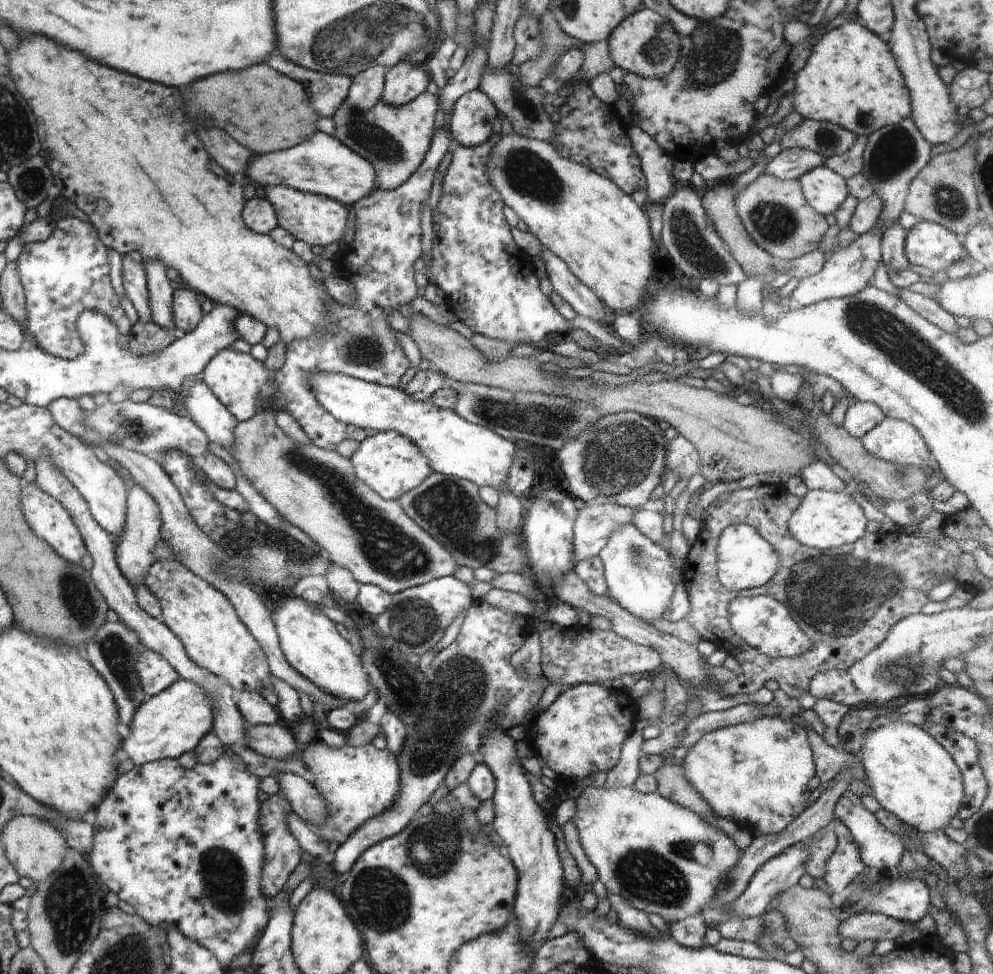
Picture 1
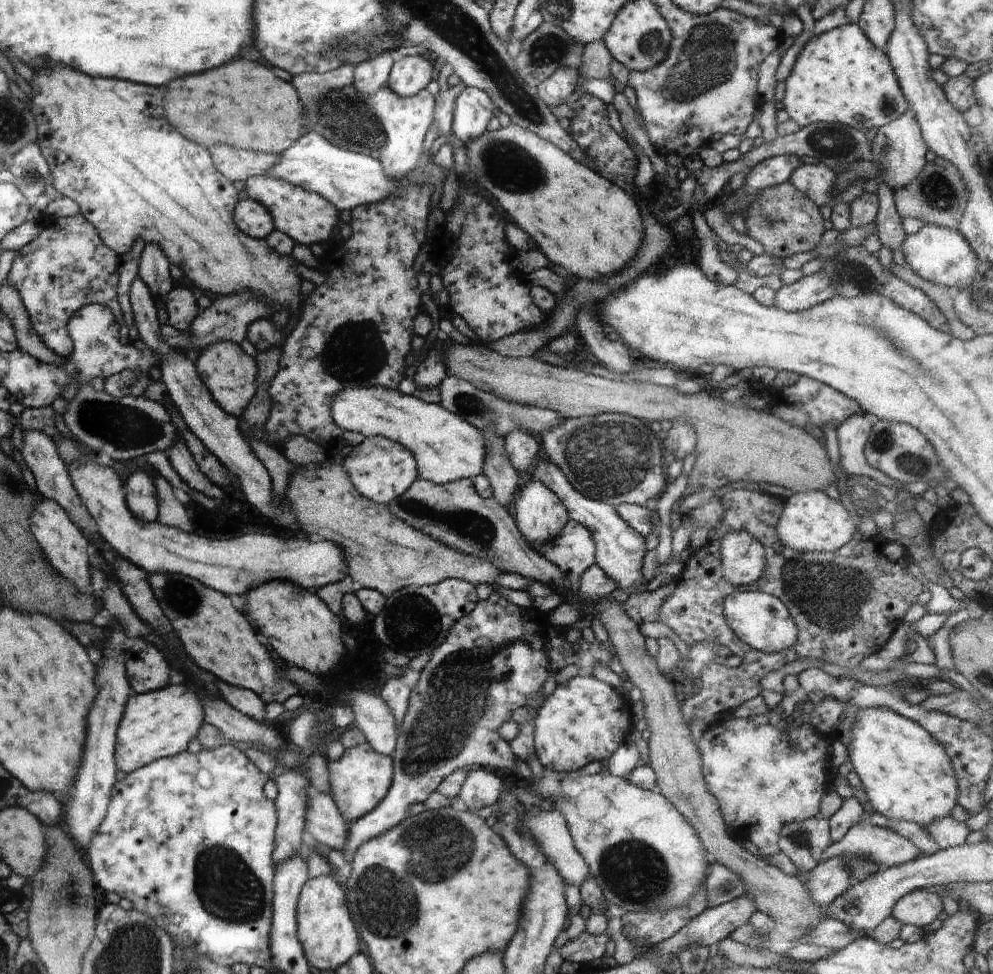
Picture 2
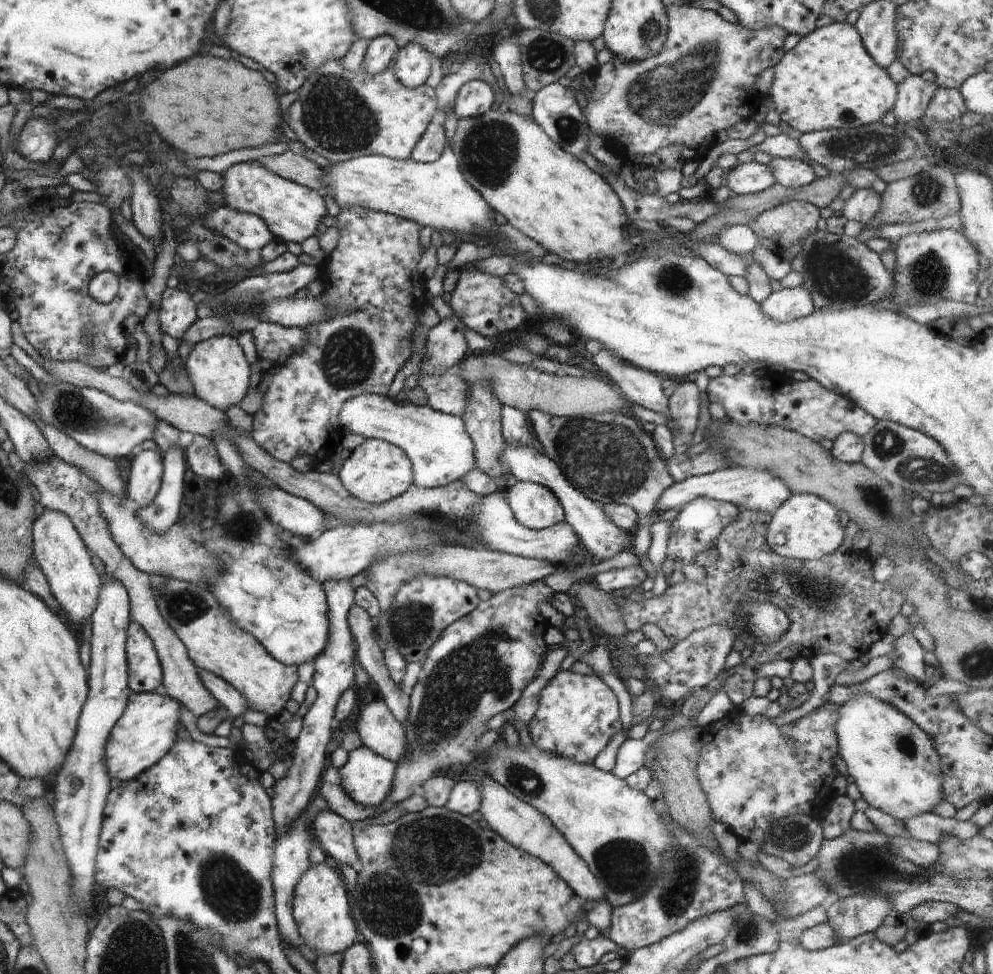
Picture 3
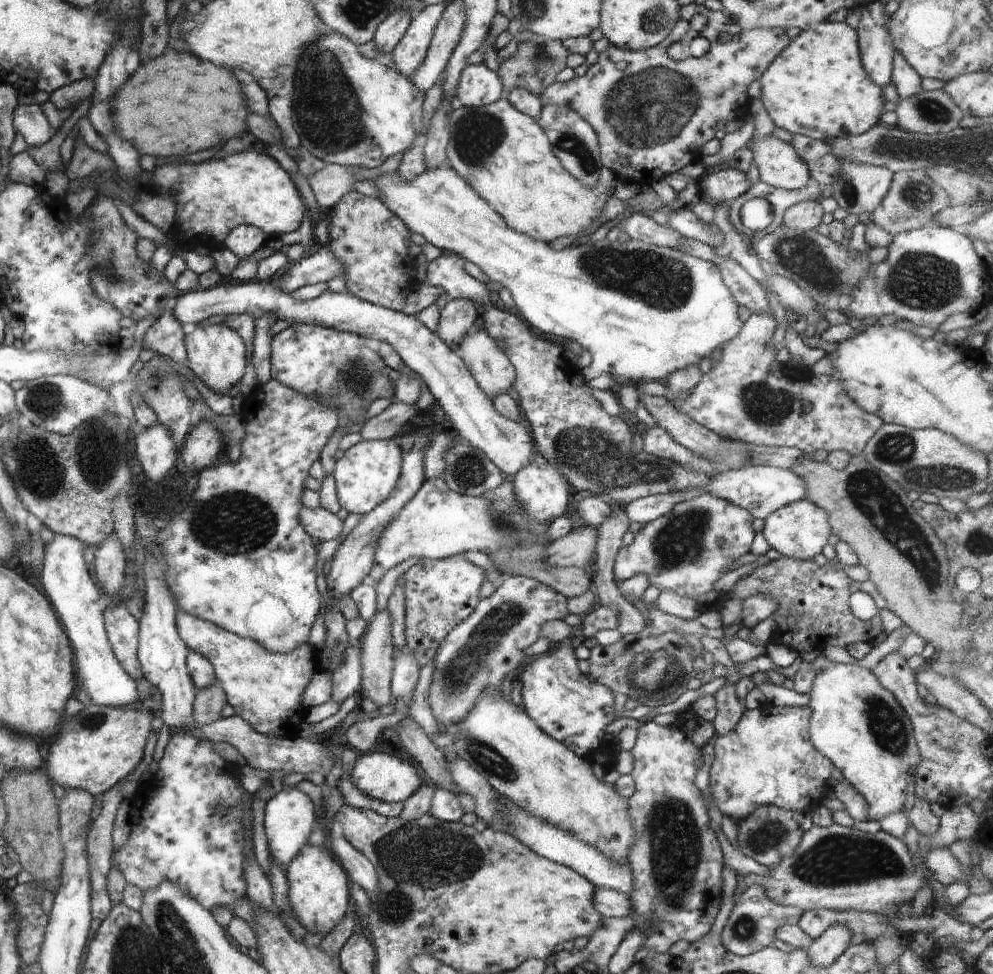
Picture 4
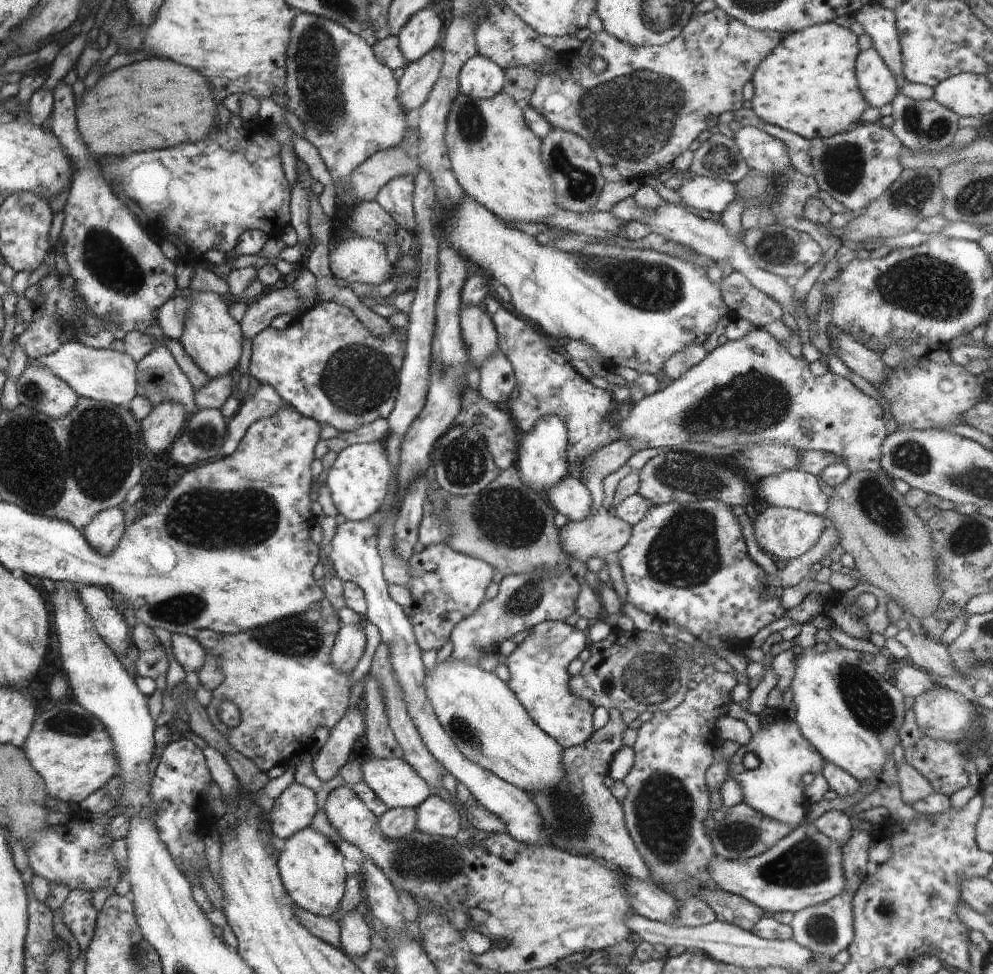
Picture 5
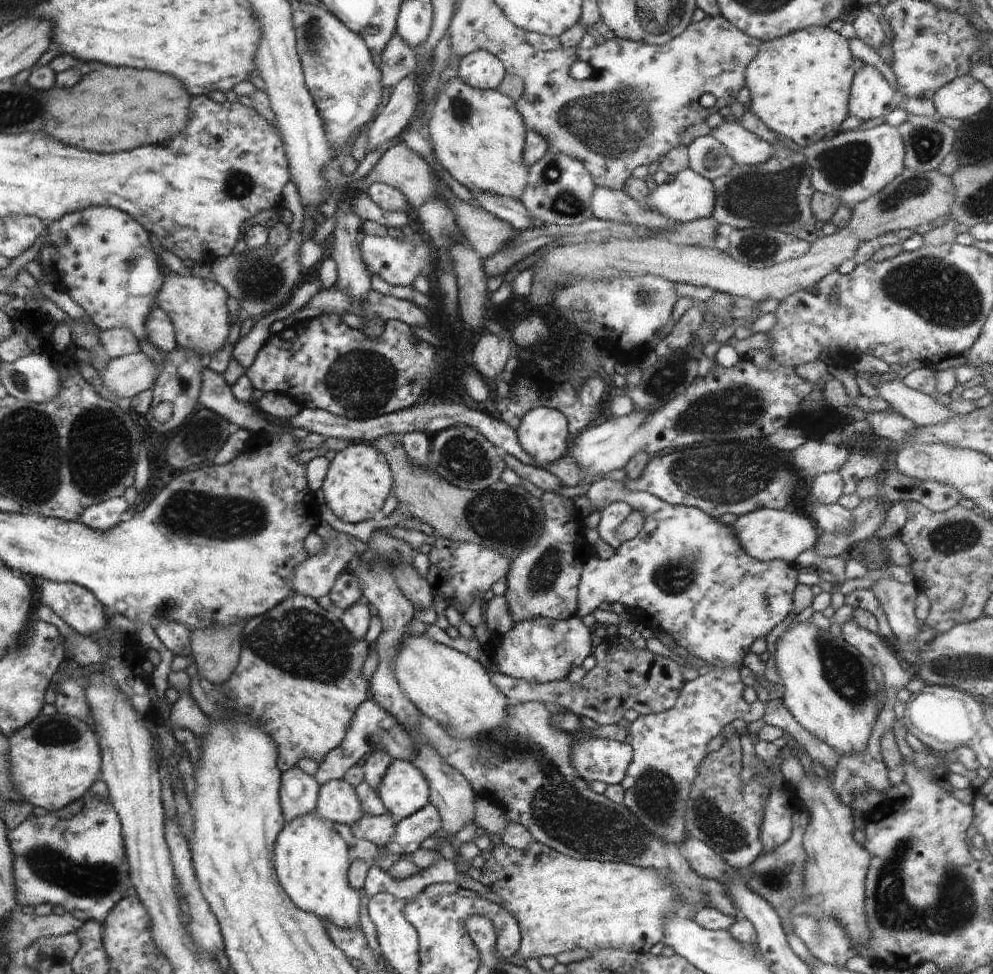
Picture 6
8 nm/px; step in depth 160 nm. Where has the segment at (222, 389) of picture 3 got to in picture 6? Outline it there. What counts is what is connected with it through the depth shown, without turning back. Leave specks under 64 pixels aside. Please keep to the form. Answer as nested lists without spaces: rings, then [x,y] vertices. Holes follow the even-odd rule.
[[[172,272],[162,283],[155,307],[168,313],[178,348],[194,351],[210,359],[228,342],[231,327],[228,323],[231,315],[226,307],[228,297],[226,289],[211,277],[182,276]]]

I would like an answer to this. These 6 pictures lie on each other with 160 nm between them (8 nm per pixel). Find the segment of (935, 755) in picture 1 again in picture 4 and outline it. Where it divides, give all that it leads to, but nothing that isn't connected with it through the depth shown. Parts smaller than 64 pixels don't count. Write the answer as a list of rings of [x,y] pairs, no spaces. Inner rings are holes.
[[[836,663],[815,676],[814,686],[810,695],[808,707],[812,709],[809,735],[811,743],[827,756],[832,764],[867,800],[869,804],[869,820],[880,820],[889,814],[900,812],[906,800],[908,777],[913,774],[921,762],[918,745],[915,741],[910,717],[900,706],[894,694],[880,686],[874,673],[866,667],[851,663]]]

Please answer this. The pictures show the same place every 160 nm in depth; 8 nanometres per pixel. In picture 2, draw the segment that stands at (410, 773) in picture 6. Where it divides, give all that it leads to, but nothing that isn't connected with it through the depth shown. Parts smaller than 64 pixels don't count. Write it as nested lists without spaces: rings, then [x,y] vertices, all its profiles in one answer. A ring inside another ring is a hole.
[[[368,742],[346,749],[336,762],[328,762],[331,797],[334,798],[343,819],[348,826],[362,814],[376,808],[390,788],[393,777],[393,758],[378,754]],[[348,808],[348,812],[346,812]]]

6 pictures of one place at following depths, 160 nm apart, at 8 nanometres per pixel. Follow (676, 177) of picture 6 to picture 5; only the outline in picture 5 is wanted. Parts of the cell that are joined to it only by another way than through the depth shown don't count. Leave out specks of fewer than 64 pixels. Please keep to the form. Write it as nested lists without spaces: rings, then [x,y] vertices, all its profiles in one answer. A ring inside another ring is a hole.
[[[686,175],[680,190],[676,190],[684,206],[698,210],[722,214],[734,200],[736,190],[733,182],[712,180],[712,178]]]

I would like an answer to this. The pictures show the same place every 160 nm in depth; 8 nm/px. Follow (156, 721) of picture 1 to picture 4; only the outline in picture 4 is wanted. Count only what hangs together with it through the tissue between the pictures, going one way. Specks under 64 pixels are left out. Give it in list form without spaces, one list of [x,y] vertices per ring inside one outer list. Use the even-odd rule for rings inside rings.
[[[138,701],[123,707],[100,706],[87,702],[88,708],[66,722],[62,734],[47,748],[48,776],[62,787],[80,787],[95,797],[132,773],[141,762],[146,740],[152,731],[153,714]]]

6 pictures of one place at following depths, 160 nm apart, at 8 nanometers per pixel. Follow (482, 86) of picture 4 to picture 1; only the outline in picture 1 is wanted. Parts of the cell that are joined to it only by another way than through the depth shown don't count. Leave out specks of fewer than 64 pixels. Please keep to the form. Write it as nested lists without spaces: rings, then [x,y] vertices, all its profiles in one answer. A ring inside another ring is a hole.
[[[480,88],[471,90],[463,94],[452,106],[450,118],[450,134],[454,140],[454,144],[465,147],[477,147],[490,138],[492,126],[498,119],[499,110],[490,100],[490,97]]]

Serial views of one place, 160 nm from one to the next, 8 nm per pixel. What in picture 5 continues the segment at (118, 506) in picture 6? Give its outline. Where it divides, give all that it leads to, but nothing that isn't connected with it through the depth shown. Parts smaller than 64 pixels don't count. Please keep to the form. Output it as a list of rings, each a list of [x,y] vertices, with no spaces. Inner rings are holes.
[[[114,507],[100,511],[92,522],[86,525],[83,533],[98,554],[113,554],[125,531],[124,518],[122,510]]]

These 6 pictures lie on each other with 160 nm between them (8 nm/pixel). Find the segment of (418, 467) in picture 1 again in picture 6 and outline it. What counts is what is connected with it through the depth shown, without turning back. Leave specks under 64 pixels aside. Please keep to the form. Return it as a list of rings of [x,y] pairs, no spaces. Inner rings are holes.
[[[351,442],[338,451],[329,467],[321,486],[325,504],[344,522],[362,522],[378,518],[379,512],[393,490],[393,476],[382,452],[367,443]]]

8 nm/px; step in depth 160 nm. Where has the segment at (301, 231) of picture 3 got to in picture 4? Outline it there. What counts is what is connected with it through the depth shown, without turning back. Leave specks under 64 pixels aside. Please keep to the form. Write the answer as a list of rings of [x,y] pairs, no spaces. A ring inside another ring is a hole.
[[[240,152],[236,154],[232,154],[231,156],[226,156],[220,160],[210,160],[210,162],[202,162],[202,164],[198,163],[196,166],[186,166],[186,164],[172,164],[172,166],[162,166],[158,172],[156,172],[156,182],[154,184],[154,188],[156,189],[156,184],[162,188],[162,192],[166,192],[166,190],[170,190],[174,184],[176,187],[178,186],[178,196],[176,196],[176,200],[178,204],[176,204],[176,214],[175,214],[175,226],[185,232],[193,233],[195,231],[204,231],[207,232],[210,237],[214,237],[216,239],[216,248],[222,248],[223,236],[226,236],[228,232],[230,232],[234,227],[240,225],[252,225],[256,228],[262,229],[265,236],[267,238],[278,237],[280,234],[288,234],[294,233],[298,230],[302,218],[304,218],[304,209],[305,204],[301,199],[301,195],[299,190],[296,188],[296,185],[290,179],[288,173],[279,165],[276,159],[270,158],[270,156],[265,156],[262,154],[257,154],[256,152]]]

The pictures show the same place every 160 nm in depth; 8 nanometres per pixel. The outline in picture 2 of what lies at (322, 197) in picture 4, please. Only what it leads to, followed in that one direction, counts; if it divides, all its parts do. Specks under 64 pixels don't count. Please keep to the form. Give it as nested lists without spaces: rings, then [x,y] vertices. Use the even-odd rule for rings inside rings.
[[[214,146],[210,148],[210,154],[218,172],[231,181],[245,181],[251,176],[268,175],[281,157],[280,153],[238,150],[230,146]]]

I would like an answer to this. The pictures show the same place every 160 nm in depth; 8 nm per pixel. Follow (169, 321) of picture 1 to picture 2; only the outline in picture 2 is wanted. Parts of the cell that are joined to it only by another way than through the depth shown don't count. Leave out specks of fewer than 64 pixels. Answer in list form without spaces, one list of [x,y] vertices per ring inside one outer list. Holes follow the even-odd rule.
[[[146,242],[141,253],[138,276],[155,295],[167,295],[175,281],[170,276],[171,262],[165,252],[156,244]]]

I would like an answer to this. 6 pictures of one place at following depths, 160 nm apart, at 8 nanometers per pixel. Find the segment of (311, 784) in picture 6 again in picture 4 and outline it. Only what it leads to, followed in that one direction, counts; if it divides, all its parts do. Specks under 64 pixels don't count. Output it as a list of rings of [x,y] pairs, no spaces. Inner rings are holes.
[[[284,787],[268,800],[264,810],[264,826],[269,854],[286,870],[290,861],[308,844],[308,837],[315,826],[314,804],[310,797],[298,790]]]

